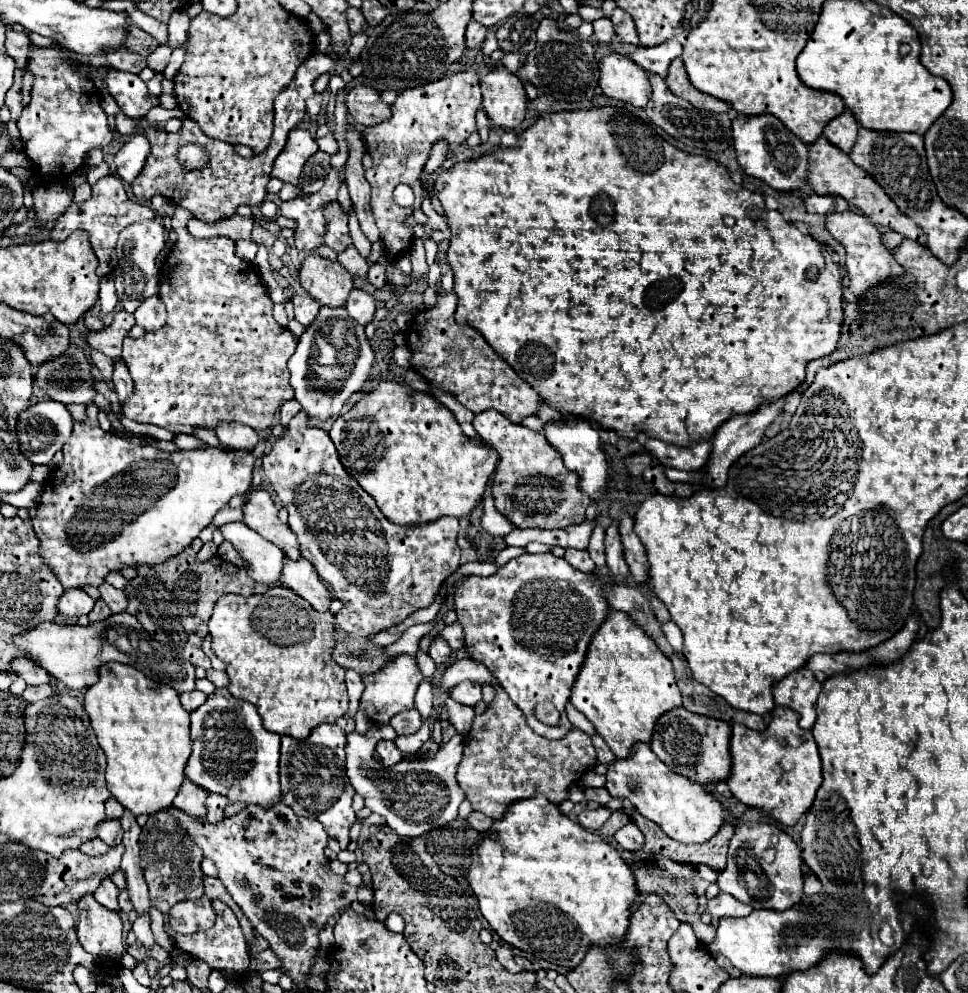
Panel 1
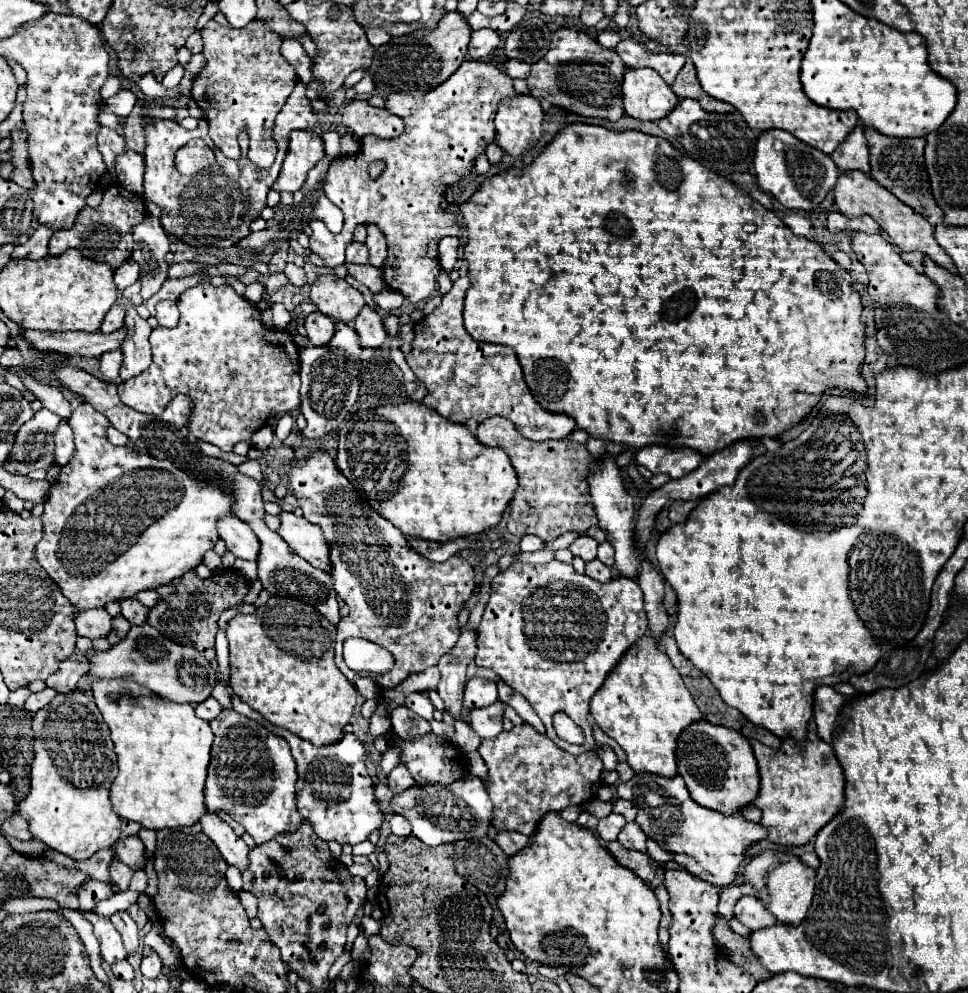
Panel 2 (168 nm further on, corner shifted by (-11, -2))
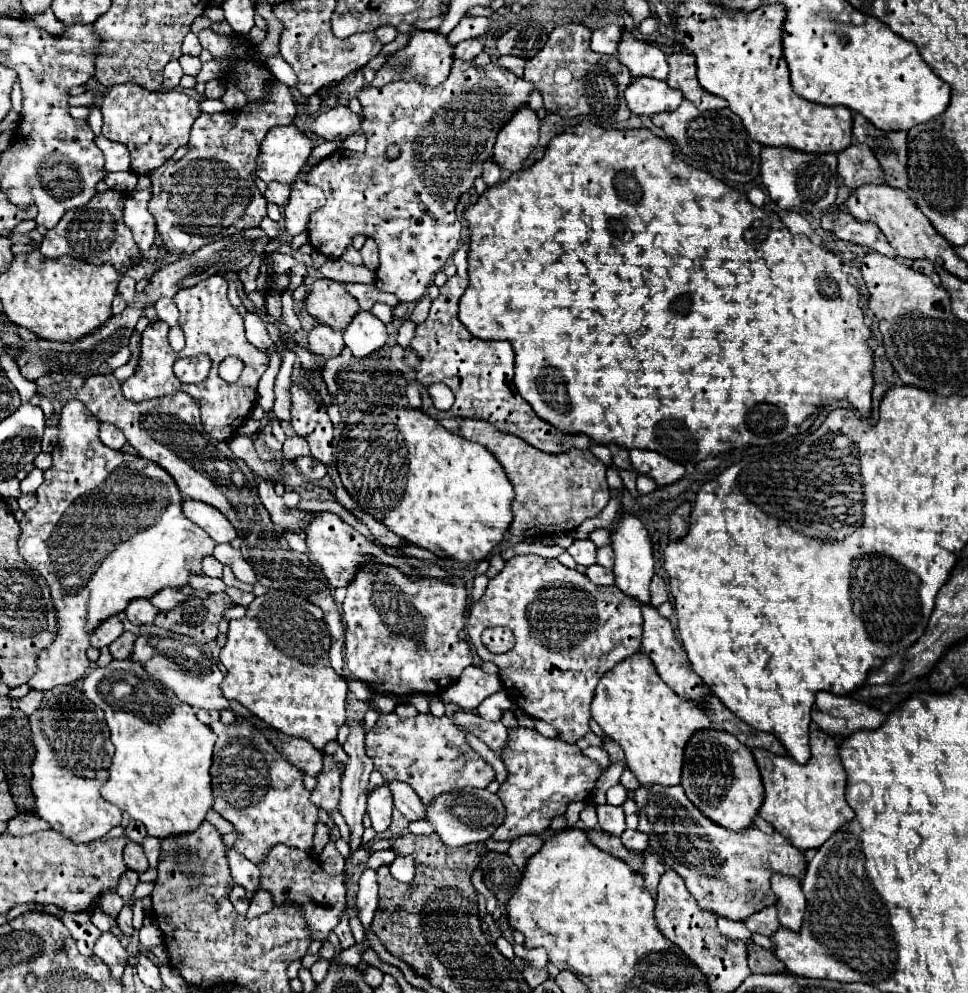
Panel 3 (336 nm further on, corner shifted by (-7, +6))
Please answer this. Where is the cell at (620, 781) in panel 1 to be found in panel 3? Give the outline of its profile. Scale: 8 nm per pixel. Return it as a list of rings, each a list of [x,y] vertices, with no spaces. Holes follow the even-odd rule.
[[[651,786],[633,792],[639,806],[639,830],[649,834],[649,850],[655,852],[667,868],[673,868],[685,880],[687,890],[695,896],[701,908],[709,908],[705,900],[715,900],[713,912],[717,918],[743,922],[755,912],[775,904],[777,896],[771,890],[771,876],[781,872],[795,878],[807,868],[807,856],[789,844],[777,832],[763,834],[757,828],[747,832],[727,832],[711,824],[685,796],[681,786]]]

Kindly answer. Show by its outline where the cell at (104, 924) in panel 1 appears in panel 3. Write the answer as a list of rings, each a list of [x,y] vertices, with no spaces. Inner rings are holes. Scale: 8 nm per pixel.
[[[111,932],[101,934],[101,938],[95,942],[93,954],[99,956],[109,968],[113,968],[113,966],[125,966],[127,964],[127,958],[129,958],[129,954],[121,946],[119,938],[115,938]]]

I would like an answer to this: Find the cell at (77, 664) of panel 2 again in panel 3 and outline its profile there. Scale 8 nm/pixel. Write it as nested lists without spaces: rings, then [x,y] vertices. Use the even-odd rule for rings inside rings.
[[[69,400],[59,414],[59,442],[51,452],[51,460],[53,464],[43,472],[45,480],[35,494],[37,504],[27,510],[19,522],[19,554],[47,580],[57,616],[57,636],[53,644],[37,656],[37,672],[27,682],[31,690],[43,692],[73,684],[85,674],[89,668],[89,662],[85,662],[89,636],[103,620],[123,612],[131,600],[149,600],[163,588],[187,586],[191,574],[203,574],[201,560],[213,556],[215,548],[211,536],[183,516],[181,494],[175,480],[171,480],[163,468],[141,456],[103,446],[99,440],[99,422],[77,400]]]

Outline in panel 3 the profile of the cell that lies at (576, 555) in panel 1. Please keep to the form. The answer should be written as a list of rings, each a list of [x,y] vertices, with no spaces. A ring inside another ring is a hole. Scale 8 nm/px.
[[[593,564],[591,568],[587,568],[585,574],[589,576],[589,580],[593,584],[599,584],[599,586],[611,586],[615,582],[613,572],[607,570],[607,568],[603,568],[603,566],[599,566],[599,564]]]

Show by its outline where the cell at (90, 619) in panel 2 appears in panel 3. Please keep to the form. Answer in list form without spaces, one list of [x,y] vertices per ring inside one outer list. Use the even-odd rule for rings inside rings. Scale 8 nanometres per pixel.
[[[113,616],[111,620],[105,620],[105,622],[97,628],[97,632],[93,632],[93,636],[91,636],[91,646],[101,650],[101,648],[109,646],[113,640],[117,640],[121,634],[123,634],[123,622],[121,622],[117,616]]]

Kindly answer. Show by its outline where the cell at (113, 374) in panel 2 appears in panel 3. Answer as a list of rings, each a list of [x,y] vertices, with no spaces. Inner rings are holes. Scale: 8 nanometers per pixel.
[[[123,346],[119,352],[115,352],[115,354],[107,360],[107,364],[115,370],[115,368],[119,368],[119,366],[127,364],[127,362],[129,362],[129,358],[131,358],[131,350],[129,350],[127,346]]]

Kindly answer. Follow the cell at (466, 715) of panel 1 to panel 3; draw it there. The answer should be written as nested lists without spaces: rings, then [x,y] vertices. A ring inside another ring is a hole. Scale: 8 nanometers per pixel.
[[[501,690],[495,696],[489,696],[487,700],[483,700],[483,704],[477,708],[477,714],[483,720],[499,720],[503,712],[509,708],[511,708],[511,698],[507,696],[505,690]]]

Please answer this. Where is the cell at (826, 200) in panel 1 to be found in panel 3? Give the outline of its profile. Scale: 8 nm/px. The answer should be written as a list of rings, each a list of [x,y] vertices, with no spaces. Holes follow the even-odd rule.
[[[843,210],[825,212],[821,218],[821,226],[825,230],[833,232],[839,240],[859,244],[859,246],[875,250],[879,254],[897,258],[897,252],[887,244],[883,232],[879,232],[879,228],[875,228],[875,224],[859,224],[849,212],[843,212]]]

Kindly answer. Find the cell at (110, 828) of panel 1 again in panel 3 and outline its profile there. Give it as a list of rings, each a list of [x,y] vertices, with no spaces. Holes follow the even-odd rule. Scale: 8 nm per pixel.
[[[129,842],[127,848],[125,848],[125,864],[129,866],[129,870],[135,870],[137,874],[145,872],[149,868],[149,862],[145,858],[145,852],[139,844],[135,842]]]

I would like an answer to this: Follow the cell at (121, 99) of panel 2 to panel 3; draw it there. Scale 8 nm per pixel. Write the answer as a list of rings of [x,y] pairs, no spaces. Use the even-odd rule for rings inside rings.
[[[86,91],[77,96],[71,96],[69,98],[69,105],[70,106],[89,106],[94,104],[95,102],[95,94],[91,91]]]

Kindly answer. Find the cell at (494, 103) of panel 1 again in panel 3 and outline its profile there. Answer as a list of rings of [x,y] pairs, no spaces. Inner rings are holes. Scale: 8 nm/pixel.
[[[525,106],[505,124],[505,128],[497,136],[493,160],[501,168],[509,172],[519,172],[523,168],[523,160],[529,158],[531,150],[539,142],[539,118],[537,114]]]

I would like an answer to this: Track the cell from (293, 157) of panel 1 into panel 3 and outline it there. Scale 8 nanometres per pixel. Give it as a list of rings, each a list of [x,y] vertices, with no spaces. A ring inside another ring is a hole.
[[[277,126],[267,132],[257,156],[257,176],[263,182],[291,184],[305,160],[313,150],[313,140],[307,138],[297,126]]]

